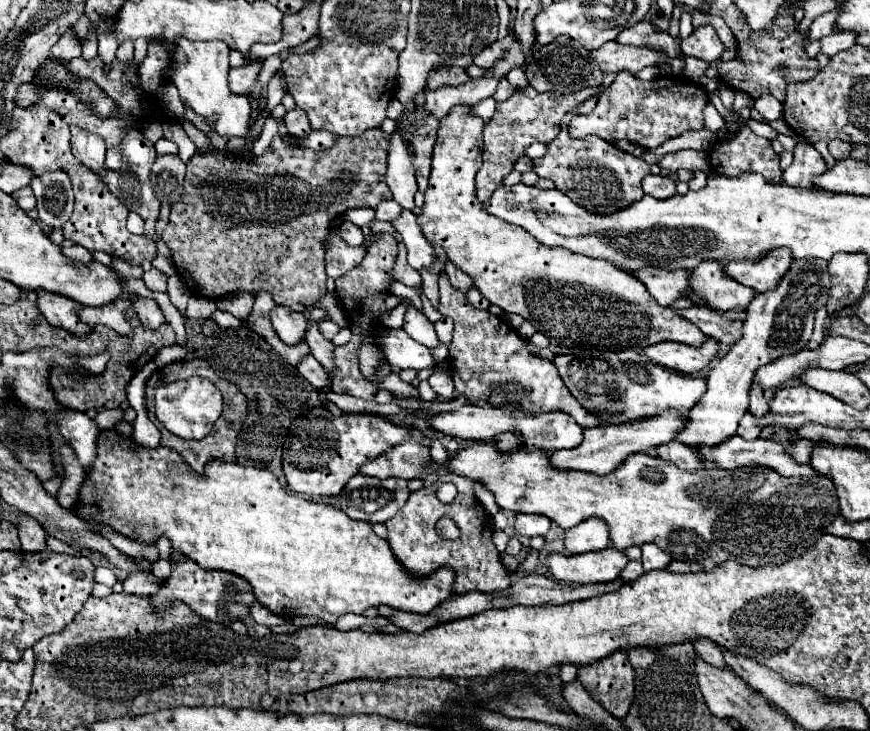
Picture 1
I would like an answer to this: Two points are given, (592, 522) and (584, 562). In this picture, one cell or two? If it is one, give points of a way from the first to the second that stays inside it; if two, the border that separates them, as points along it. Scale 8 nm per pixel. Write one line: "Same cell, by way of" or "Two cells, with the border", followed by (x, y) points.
Two cells, with the border (565, 553), (569, 555), (576, 555), (579, 553), (602, 551), (603, 549), (607, 549), (607, 547), (612, 546)

